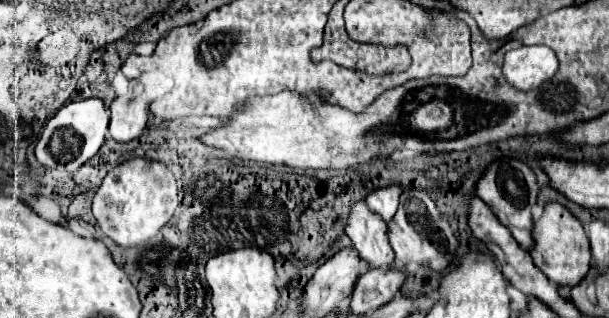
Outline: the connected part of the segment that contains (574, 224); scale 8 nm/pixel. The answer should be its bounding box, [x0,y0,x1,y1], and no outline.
[532,203,590,285]

